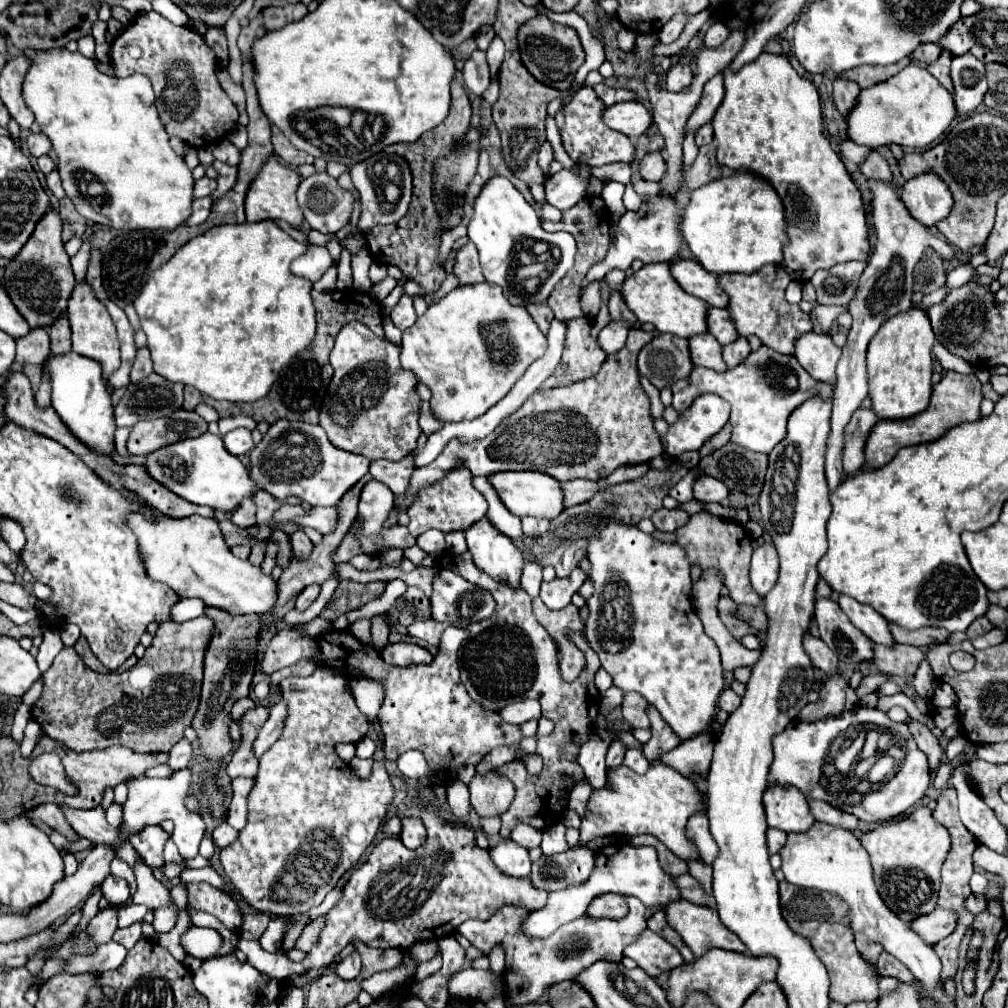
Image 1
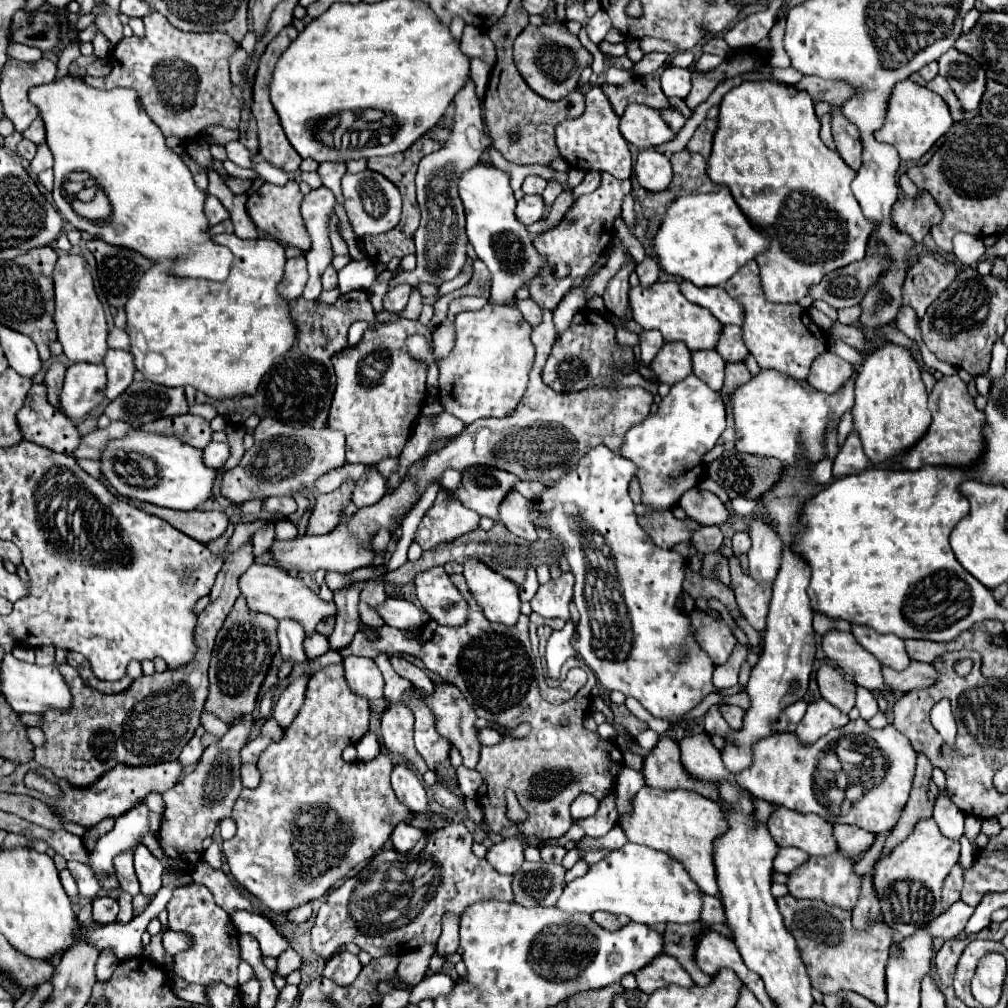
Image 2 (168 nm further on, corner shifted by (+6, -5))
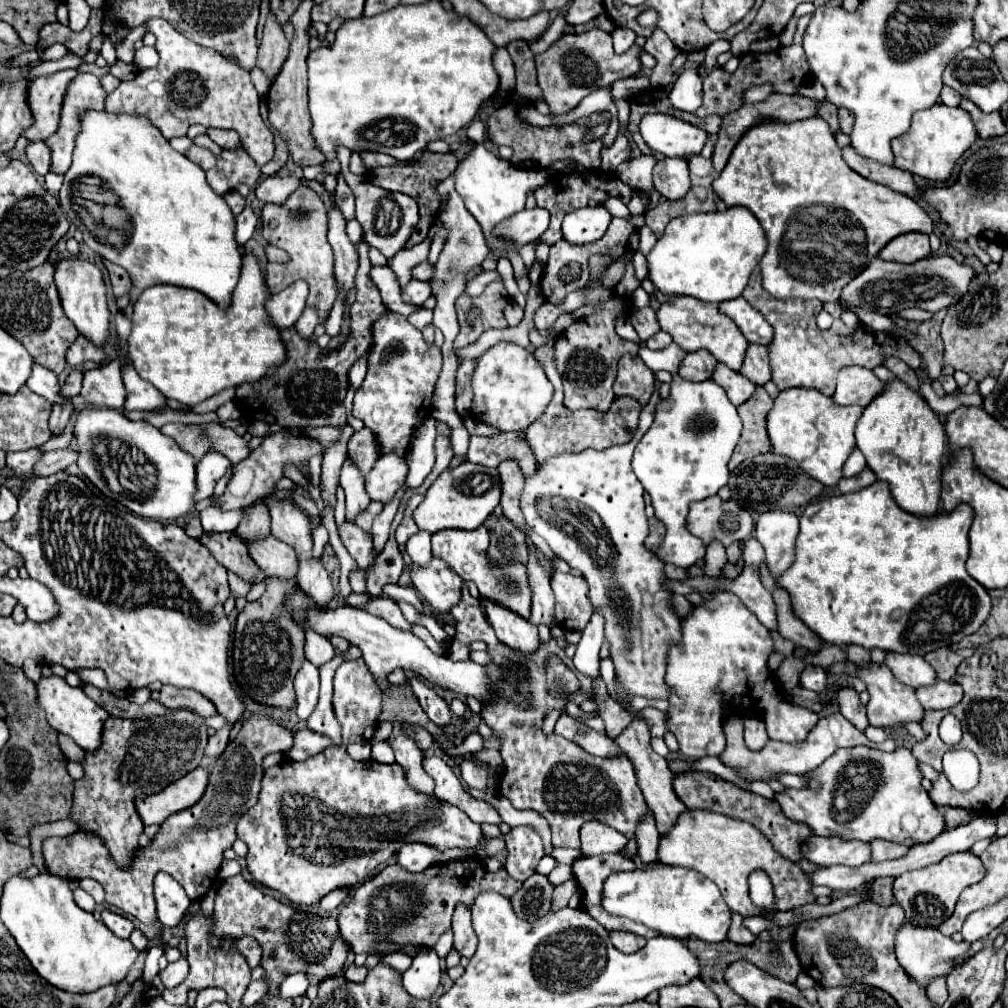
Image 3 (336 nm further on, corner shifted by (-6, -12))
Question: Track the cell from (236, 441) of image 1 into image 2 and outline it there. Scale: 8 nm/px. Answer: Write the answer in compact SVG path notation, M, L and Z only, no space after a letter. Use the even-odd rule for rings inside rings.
M211 442L205 450L203 450L203 462L207 464L207 466L213 466L215 470L219 470L219 468L223 468L223 464L225 464L225 460L229 458L229 446L225 446L225 444L221 444L221 442Z

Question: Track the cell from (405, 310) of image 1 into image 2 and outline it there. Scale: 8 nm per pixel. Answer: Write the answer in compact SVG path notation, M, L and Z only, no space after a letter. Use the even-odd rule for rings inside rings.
M395 284L395 286L389 286L385 298L383 298L383 308L387 312L401 312L405 306L407 306L407 300L409 300L409 294L411 294L411 286L409 284Z

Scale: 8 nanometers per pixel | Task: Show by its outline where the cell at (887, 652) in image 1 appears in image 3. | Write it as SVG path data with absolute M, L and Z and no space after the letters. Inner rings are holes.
M941 679L935 681L933 685L915 689L915 693L925 709L949 709L957 705L963 697L963 689L959 683L949 683Z

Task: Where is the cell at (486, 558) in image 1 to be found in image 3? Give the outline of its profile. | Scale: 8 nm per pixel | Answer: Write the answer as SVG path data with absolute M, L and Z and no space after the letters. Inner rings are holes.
M479 597L479 601L485 605L487 619L493 625L501 643L505 643L517 651L523 651L523 653L531 653L533 649L539 647L537 625L523 619L515 611L503 607L501 603L489 601L485 597Z

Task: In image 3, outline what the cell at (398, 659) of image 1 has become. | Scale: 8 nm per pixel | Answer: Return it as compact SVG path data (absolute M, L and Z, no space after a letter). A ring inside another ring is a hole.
M411 677L409 679L415 697L419 699L423 711L429 715L429 719L437 725L437 727L445 727L451 721L451 713L449 713L449 705L443 697L439 697L435 693L435 689L431 685L427 685L423 679L419 677Z

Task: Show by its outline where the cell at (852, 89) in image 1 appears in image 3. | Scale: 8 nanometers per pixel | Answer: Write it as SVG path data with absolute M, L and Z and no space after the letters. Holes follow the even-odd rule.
M847 145L841 151L843 151L843 159L847 161L847 165L853 171L857 171L859 175L863 175L865 179L871 179L875 183L881 183L881 185L891 187L893 191L905 193L909 197L915 197L917 187L915 187L913 175L909 171L897 169L897 167L889 167L889 165L881 165L881 163L875 163L875 161L869 161L867 157L859 155L853 149L853 145Z

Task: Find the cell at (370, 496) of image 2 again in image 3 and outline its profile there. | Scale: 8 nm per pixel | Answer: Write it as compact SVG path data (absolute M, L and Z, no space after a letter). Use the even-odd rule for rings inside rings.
M397 453L381 455L371 469L369 477L365 479L365 491L371 497L371 501L387 503L395 497L397 489L403 485L407 477L407 463L401 457L395 457Z

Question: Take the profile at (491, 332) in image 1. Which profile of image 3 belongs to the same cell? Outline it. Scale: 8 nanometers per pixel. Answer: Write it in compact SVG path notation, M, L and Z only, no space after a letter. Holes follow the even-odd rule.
M499 341L475 361L471 387L473 413L479 421L483 421L485 425L493 425L499 431L527 429L545 411L553 395L553 385L541 369L535 353L511 341Z

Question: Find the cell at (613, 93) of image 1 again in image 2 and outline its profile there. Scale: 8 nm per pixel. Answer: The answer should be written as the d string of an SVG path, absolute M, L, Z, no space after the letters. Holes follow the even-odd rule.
M637 78L633 82L627 82L623 86L607 86L603 84L603 92L609 96L609 102L613 104L617 114L623 114L625 106L631 102L651 106L655 110L667 110L671 108L667 96L663 94L657 78Z

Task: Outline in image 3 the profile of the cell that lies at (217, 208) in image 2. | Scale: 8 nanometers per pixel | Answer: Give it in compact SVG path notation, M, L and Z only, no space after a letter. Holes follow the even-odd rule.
M245 207L237 217L235 217L235 239L239 245L243 245L247 239L251 239L253 231L255 231L255 225L257 225L257 217L255 213L251 211L251 207Z

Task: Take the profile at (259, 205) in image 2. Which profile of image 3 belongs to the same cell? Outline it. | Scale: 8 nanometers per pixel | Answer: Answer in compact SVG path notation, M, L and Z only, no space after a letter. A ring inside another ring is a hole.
M299 187L287 197L283 205L267 203L261 211L261 221L263 221L263 237L267 239L267 243L285 249L291 257L287 265L277 267L273 271L265 271L271 293L283 291L297 279L307 281L309 283L307 305L317 305L317 309L321 309L319 321L323 321L337 297L333 275L333 249L327 243L327 209L323 205L323 199L313 189Z

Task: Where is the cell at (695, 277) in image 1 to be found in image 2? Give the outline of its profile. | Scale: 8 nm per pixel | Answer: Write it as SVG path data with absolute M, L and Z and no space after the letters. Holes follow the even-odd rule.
M681 282L681 292L689 302L707 308L721 324L743 326L743 306L731 298L725 288L697 288L691 282Z

